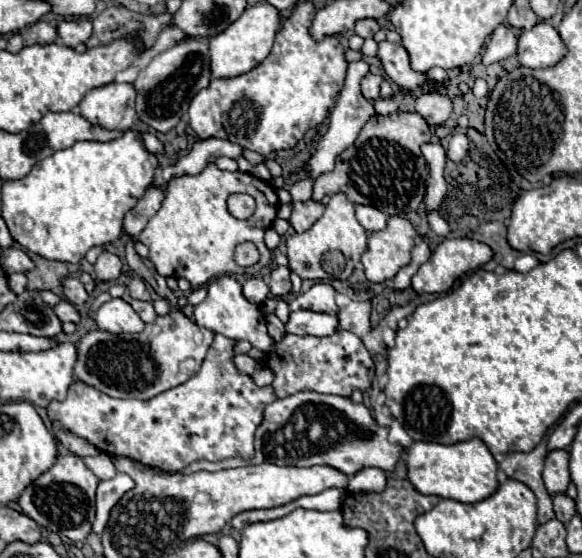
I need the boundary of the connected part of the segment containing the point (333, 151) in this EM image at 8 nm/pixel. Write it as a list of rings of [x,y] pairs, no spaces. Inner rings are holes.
[[[363,60],[349,64],[347,78],[345,78],[345,86],[343,86],[343,90],[341,90],[341,94],[339,94],[339,100],[337,100],[331,116],[329,116],[329,128],[327,128],[325,136],[319,140],[315,154],[305,162],[303,168],[297,168],[295,174],[301,174],[301,176],[307,176],[307,178],[315,180],[315,178],[319,178],[321,174],[331,172],[333,166],[335,166],[337,156],[355,142],[359,130],[361,130],[361,128],[365,126],[365,122],[375,114],[373,106],[363,98],[363,94],[361,94],[361,90],[359,90],[359,82],[361,82],[361,78],[363,78],[367,72],[369,72],[369,66],[367,66]]]

